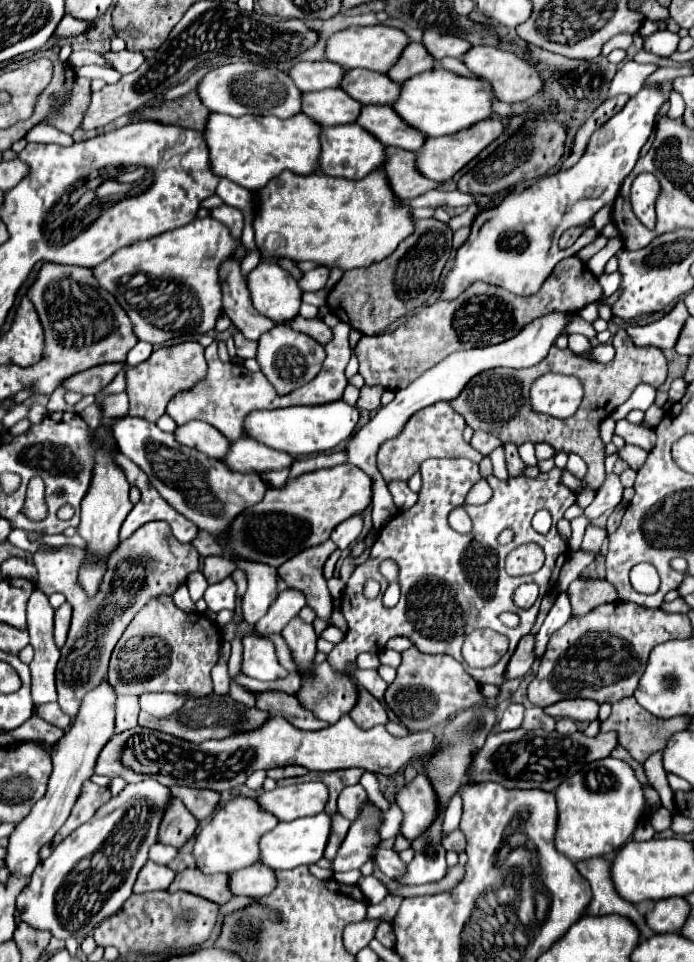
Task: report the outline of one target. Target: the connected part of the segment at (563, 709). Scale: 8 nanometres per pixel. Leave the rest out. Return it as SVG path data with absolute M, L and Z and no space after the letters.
M566 699L566 701L558 701L550 707L546 707L544 711L550 717L570 717L574 721L594 721L598 719L598 703L588 701L588 699Z

